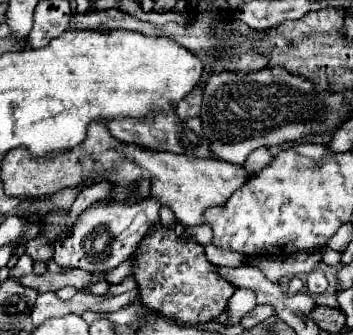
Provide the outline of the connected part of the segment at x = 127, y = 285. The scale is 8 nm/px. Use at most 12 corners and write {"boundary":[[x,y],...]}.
{"boundary":[[128,275],[112,285],[108,295],[120,295],[136,289],[136,281]]}

